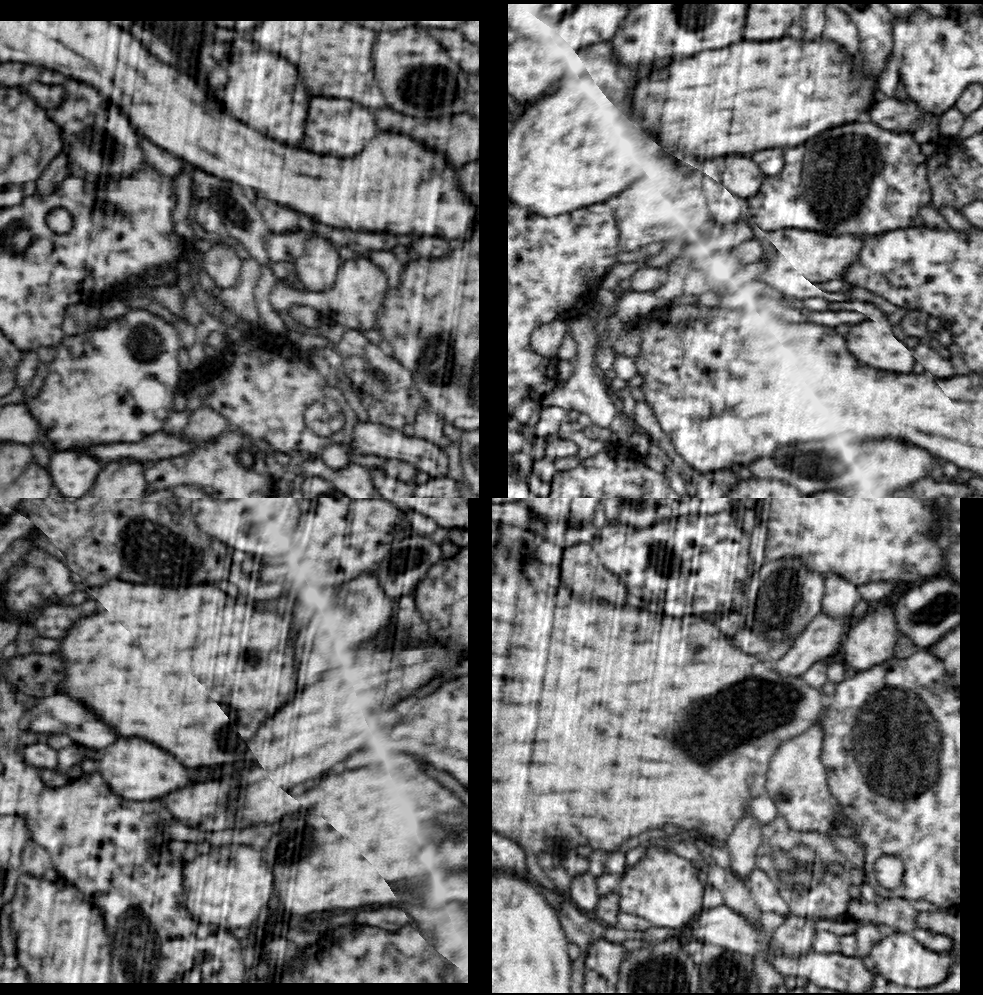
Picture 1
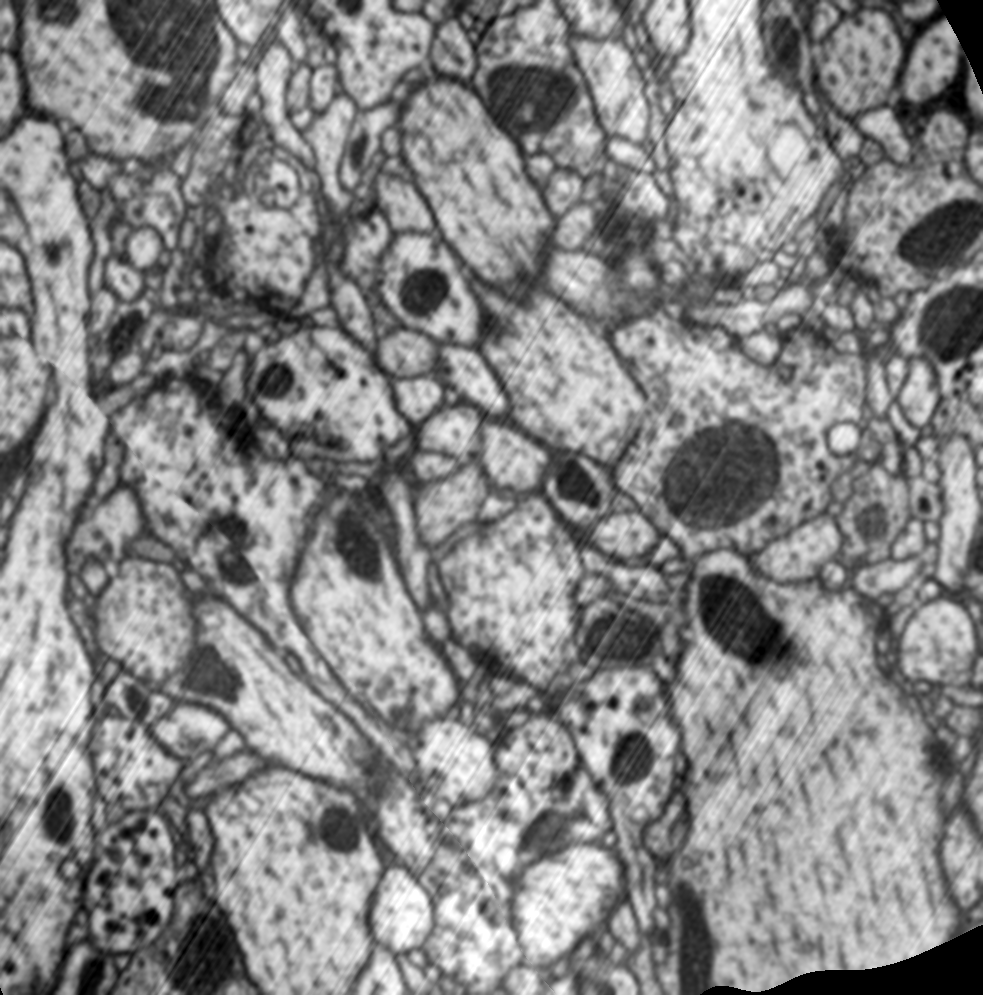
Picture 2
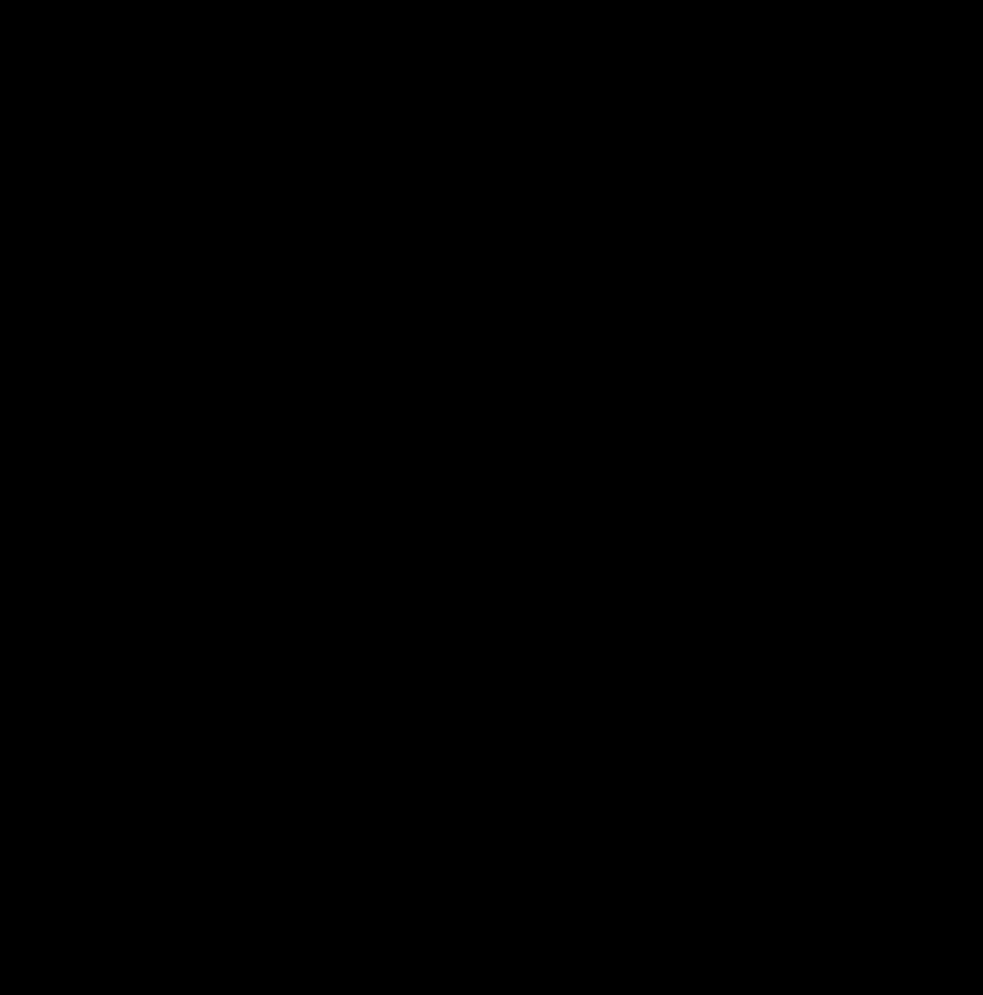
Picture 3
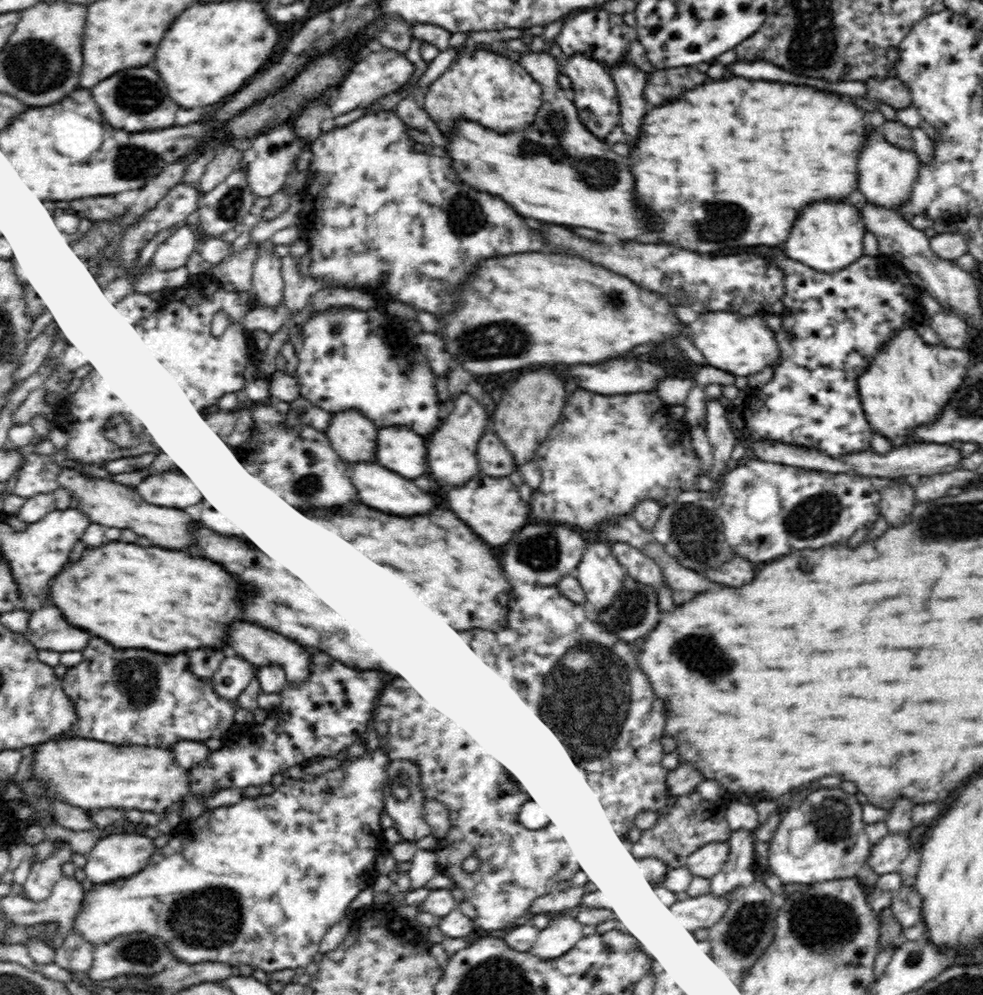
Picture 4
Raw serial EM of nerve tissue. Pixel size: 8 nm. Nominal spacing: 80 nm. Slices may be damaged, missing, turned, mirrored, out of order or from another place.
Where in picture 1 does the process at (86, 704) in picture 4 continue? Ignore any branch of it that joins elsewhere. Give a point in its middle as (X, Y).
(855, 181)

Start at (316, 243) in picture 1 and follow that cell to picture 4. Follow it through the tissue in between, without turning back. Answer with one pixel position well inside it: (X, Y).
(178, 243)

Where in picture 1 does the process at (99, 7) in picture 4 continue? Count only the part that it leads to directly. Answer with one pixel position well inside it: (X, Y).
(335, 59)

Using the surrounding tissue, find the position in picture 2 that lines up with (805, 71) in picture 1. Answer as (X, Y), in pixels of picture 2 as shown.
(449, 161)

